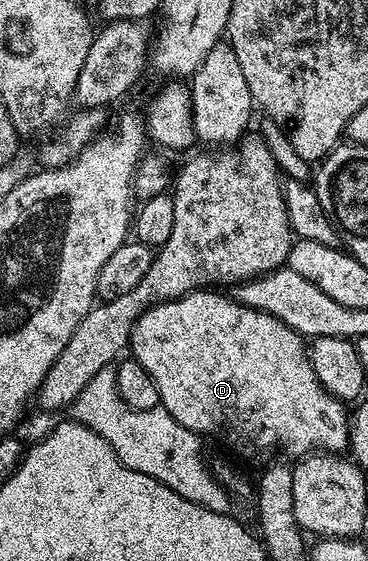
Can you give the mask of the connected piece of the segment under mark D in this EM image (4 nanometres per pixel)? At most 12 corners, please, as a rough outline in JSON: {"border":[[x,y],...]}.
{"border":[[199,290],[128,345],[161,407],[242,456],[345,453],[280,318]]}

